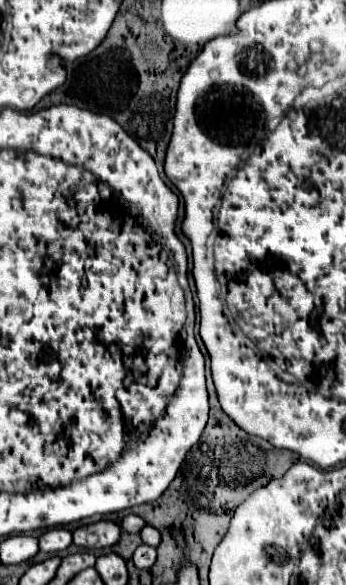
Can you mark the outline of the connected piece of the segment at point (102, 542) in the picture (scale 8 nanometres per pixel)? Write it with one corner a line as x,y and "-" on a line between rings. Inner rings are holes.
99,521
93,525
81,525
73,531
73,543
85,549
103,549
119,541
121,527
113,521

